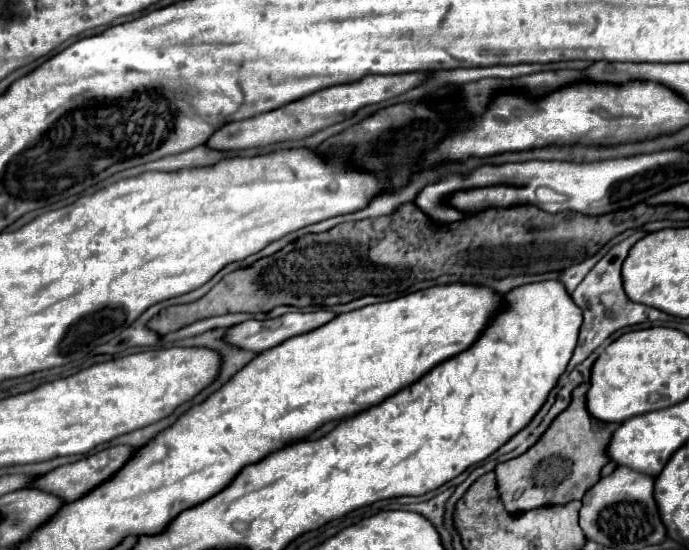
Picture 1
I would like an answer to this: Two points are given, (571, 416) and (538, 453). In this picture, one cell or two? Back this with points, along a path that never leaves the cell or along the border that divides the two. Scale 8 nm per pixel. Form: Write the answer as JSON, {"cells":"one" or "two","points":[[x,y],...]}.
{"cells":"one","points":[[551,435]]}

